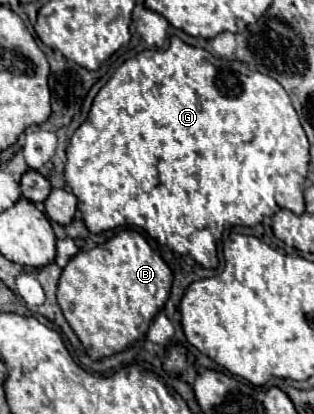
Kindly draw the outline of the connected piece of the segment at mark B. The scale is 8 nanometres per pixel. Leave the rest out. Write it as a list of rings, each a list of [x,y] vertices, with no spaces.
[[[128,228],[120,230],[110,240],[92,250],[80,250],[62,270],[56,296],[64,318],[80,338],[88,356],[92,360],[98,360],[104,356],[112,356],[114,352],[120,352],[132,342],[146,336],[150,322],[168,300],[170,284],[172,284],[172,272],[168,264],[150,248],[146,238],[138,230]]]

